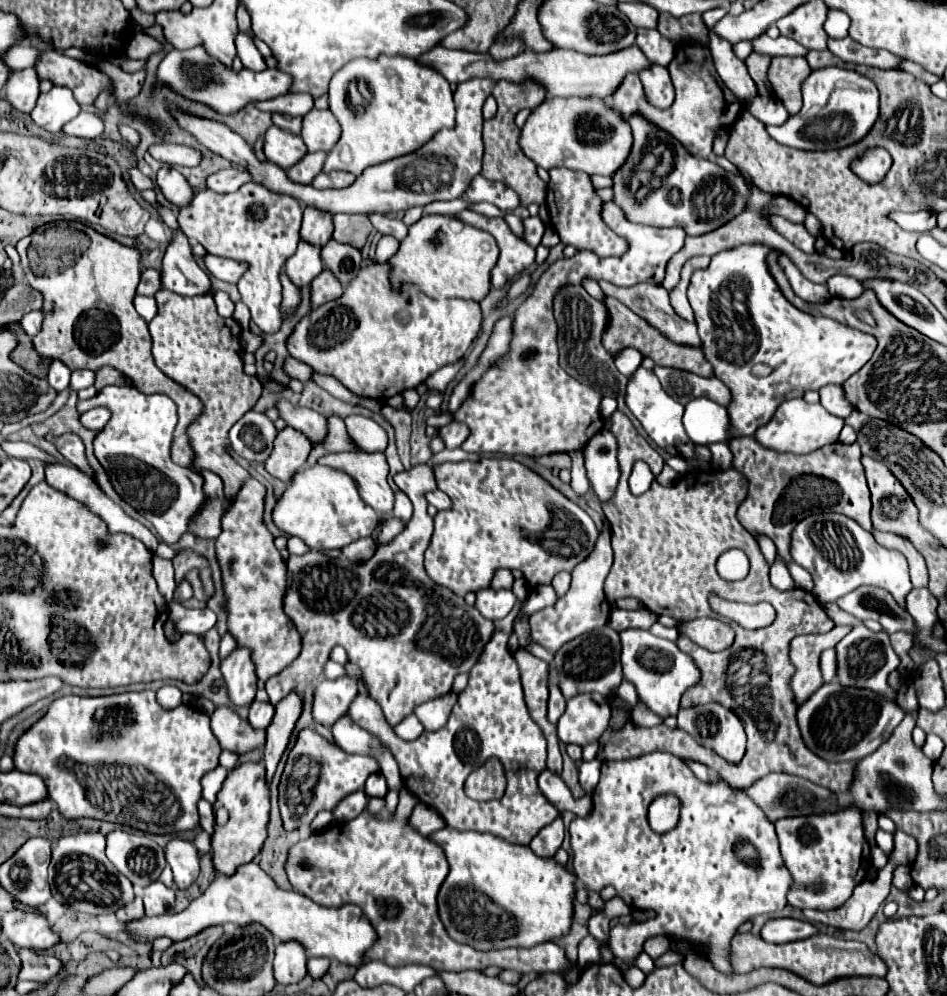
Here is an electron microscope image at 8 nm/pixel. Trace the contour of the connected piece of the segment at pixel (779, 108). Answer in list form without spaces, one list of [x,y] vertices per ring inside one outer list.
[[[757,95],[757,101],[751,101],[747,109],[753,113],[753,117],[757,117],[765,125],[783,125],[785,119],[789,119],[787,109],[775,97]]]

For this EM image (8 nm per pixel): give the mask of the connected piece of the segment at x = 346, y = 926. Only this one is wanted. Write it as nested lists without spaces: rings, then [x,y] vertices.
[[[247,863],[237,869],[231,877],[217,877],[209,889],[191,901],[191,905],[181,913],[169,913],[161,917],[143,917],[141,921],[131,923],[131,935],[137,941],[153,941],[155,937],[169,937],[173,941],[183,941],[201,933],[207,927],[233,923],[245,927],[249,923],[261,923],[277,943],[297,941],[308,957],[338,957],[347,965],[359,965],[363,953],[373,945],[375,933],[369,919],[355,905],[343,905],[339,909],[321,907],[309,897],[279,889],[269,875],[261,871],[257,863]]]

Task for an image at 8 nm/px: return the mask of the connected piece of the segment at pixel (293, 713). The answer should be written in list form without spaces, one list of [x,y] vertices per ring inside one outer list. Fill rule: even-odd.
[[[289,693],[279,705],[275,707],[275,717],[267,729],[267,741],[263,749],[263,767],[267,771],[267,781],[271,781],[275,767],[289,743],[289,735],[295,727],[295,721],[301,713],[301,697],[299,693]]]

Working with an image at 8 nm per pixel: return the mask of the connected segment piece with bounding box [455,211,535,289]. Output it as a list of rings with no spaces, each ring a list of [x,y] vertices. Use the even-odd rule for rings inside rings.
[[[461,211],[455,215],[465,225],[477,227],[481,231],[487,231],[495,237],[499,247],[499,261],[491,271],[491,285],[495,289],[505,287],[507,281],[511,281],[515,275],[525,271],[535,261],[535,249],[519,239],[501,217],[483,217],[471,211]]]

